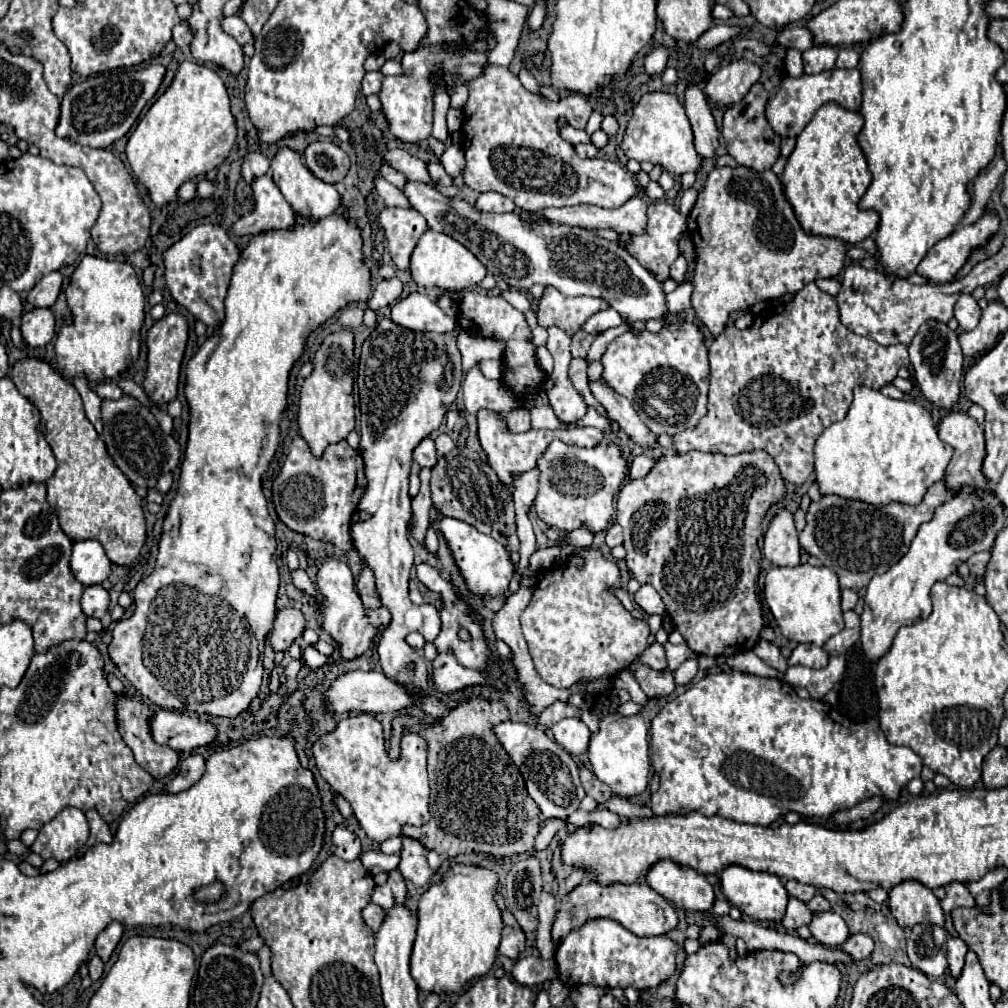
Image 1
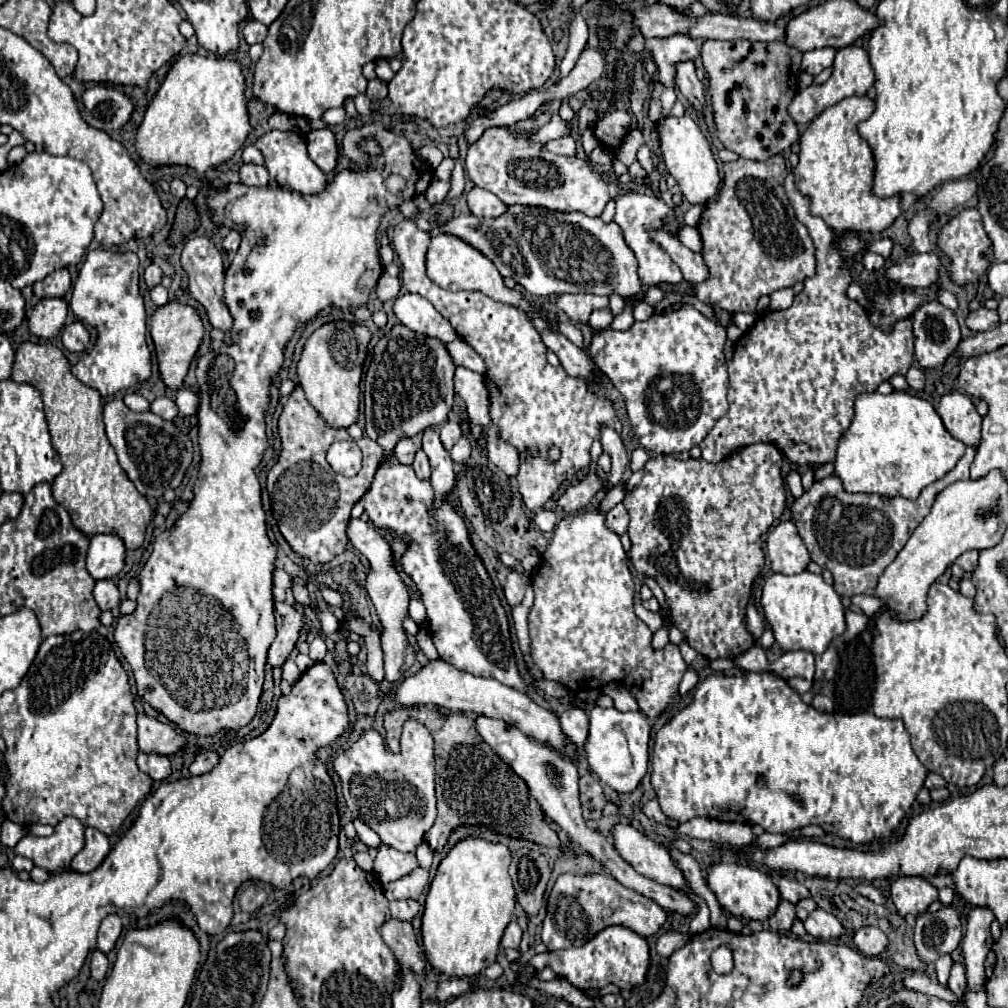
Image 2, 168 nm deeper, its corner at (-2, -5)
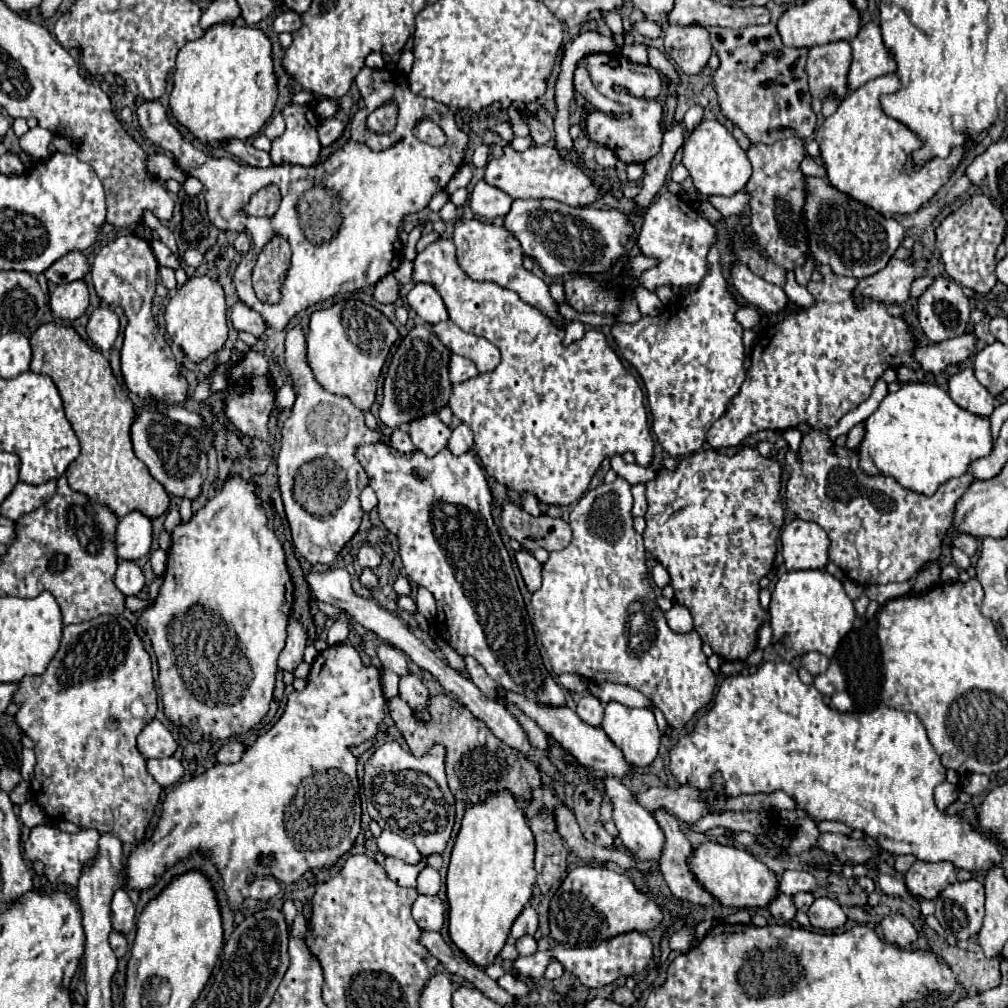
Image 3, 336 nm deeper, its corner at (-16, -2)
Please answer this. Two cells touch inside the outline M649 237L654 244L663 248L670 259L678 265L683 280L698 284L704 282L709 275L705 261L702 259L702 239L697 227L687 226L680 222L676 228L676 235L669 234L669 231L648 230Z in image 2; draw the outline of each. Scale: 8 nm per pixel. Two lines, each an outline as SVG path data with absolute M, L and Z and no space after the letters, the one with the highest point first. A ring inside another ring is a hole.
M680 222L676 228L676 237L692 252L701 253L703 243L697 227L687 226L687 224Z
M667 229L665 231L648 230L648 233L653 243L663 248L670 259L678 265L683 274L683 280L696 285L708 278L709 269L706 268L701 253L695 253L686 248L676 235L669 234Z

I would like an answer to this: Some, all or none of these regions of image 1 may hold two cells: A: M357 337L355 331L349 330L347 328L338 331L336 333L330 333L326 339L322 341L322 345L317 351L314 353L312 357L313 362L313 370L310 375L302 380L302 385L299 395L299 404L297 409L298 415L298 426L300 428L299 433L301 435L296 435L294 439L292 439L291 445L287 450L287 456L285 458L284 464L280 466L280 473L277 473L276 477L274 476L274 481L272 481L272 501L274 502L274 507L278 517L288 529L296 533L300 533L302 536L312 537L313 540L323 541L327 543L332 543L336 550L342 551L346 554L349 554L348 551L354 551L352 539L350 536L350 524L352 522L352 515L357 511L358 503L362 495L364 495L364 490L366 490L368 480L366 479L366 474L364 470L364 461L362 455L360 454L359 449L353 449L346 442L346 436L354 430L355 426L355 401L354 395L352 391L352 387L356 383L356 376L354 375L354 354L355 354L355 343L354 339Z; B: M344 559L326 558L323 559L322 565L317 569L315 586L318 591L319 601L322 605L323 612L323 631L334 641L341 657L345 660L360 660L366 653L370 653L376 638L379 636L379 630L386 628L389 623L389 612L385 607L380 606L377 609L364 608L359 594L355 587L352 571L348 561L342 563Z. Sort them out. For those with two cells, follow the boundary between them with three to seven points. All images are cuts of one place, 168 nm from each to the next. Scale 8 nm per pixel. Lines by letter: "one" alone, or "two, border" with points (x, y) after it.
A: two, border (301, 435), (315, 455), (320, 455), (329, 443), (341, 438), (345, 439)
B: one

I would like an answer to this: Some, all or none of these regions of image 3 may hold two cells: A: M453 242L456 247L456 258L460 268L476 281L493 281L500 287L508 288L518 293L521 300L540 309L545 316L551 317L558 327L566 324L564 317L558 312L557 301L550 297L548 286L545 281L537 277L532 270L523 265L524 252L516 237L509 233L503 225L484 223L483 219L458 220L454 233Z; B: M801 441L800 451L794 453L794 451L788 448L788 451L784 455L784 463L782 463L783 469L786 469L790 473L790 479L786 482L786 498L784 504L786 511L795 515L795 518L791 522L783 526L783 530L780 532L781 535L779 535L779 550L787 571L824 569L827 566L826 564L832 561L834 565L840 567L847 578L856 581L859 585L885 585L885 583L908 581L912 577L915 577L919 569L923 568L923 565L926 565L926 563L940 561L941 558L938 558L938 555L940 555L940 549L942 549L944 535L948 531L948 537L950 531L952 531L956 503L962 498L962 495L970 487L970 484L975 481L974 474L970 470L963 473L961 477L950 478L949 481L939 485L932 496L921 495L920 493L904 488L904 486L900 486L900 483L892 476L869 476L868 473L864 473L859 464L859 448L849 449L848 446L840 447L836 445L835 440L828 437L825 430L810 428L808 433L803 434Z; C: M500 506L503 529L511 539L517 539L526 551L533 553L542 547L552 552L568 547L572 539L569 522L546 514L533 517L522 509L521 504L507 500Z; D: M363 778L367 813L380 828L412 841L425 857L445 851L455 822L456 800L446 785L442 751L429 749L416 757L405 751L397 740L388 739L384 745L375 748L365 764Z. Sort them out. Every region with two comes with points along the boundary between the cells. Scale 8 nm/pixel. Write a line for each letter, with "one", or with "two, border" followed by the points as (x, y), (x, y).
A: one
B: two, border (795, 518), (798, 517), (815, 522), (825, 532), (829, 541), (829, 560)
C: one
D: one

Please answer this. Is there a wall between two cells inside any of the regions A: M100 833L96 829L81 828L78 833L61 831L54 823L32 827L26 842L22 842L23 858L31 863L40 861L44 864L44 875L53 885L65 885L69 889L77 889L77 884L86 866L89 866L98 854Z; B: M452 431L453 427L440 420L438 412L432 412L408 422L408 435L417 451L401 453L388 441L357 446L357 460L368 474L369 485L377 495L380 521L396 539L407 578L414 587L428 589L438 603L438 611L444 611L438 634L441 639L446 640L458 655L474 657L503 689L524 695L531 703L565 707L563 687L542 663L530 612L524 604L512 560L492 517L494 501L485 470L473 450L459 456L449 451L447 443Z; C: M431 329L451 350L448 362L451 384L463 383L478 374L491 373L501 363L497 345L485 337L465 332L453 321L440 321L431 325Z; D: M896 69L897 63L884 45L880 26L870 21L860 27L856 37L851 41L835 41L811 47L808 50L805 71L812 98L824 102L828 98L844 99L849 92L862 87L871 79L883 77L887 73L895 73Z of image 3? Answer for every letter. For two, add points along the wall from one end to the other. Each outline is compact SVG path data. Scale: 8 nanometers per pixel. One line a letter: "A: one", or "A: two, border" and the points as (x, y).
A: one
B: two, border (446, 448), (444, 447), (432, 456), (417, 450)
C: two, border (451, 352), (465, 356), (479, 373)
D: two, border (849, 41), (851, 48), (851, 60), (847, 72), (849, 91)

